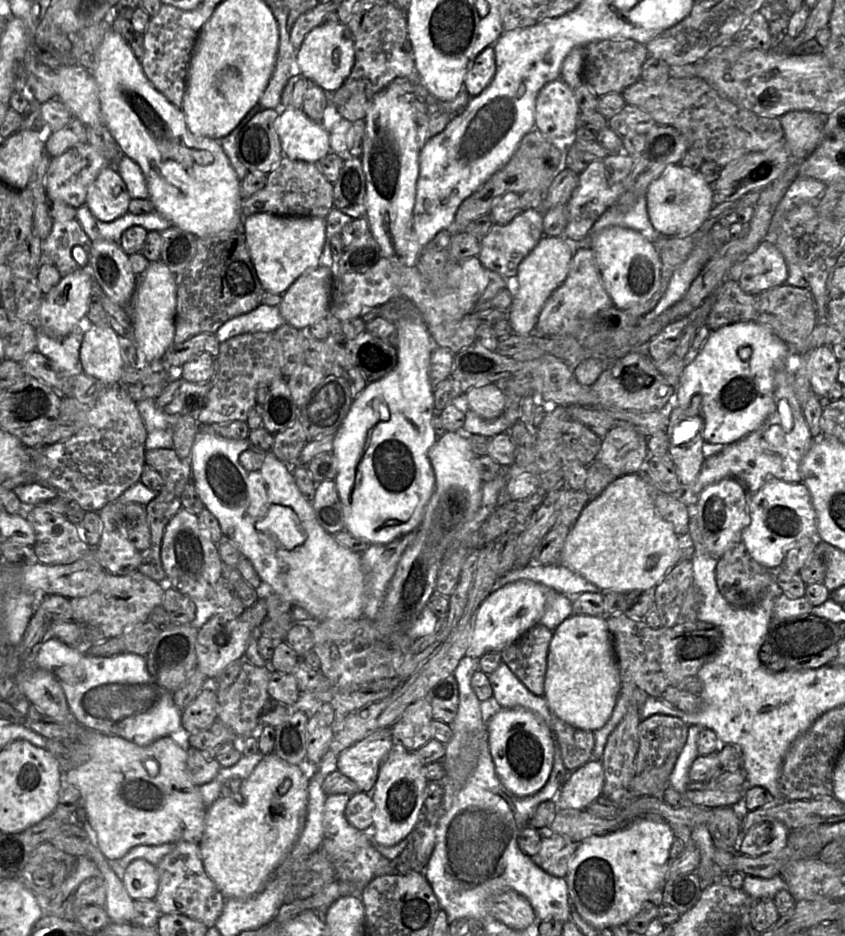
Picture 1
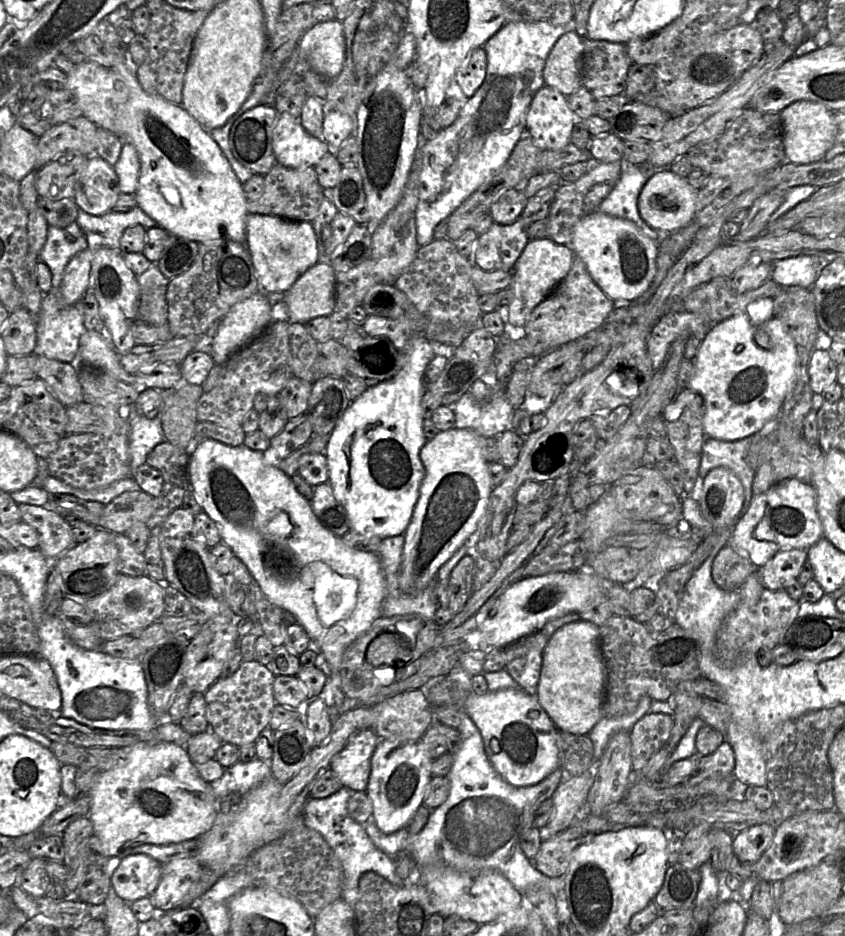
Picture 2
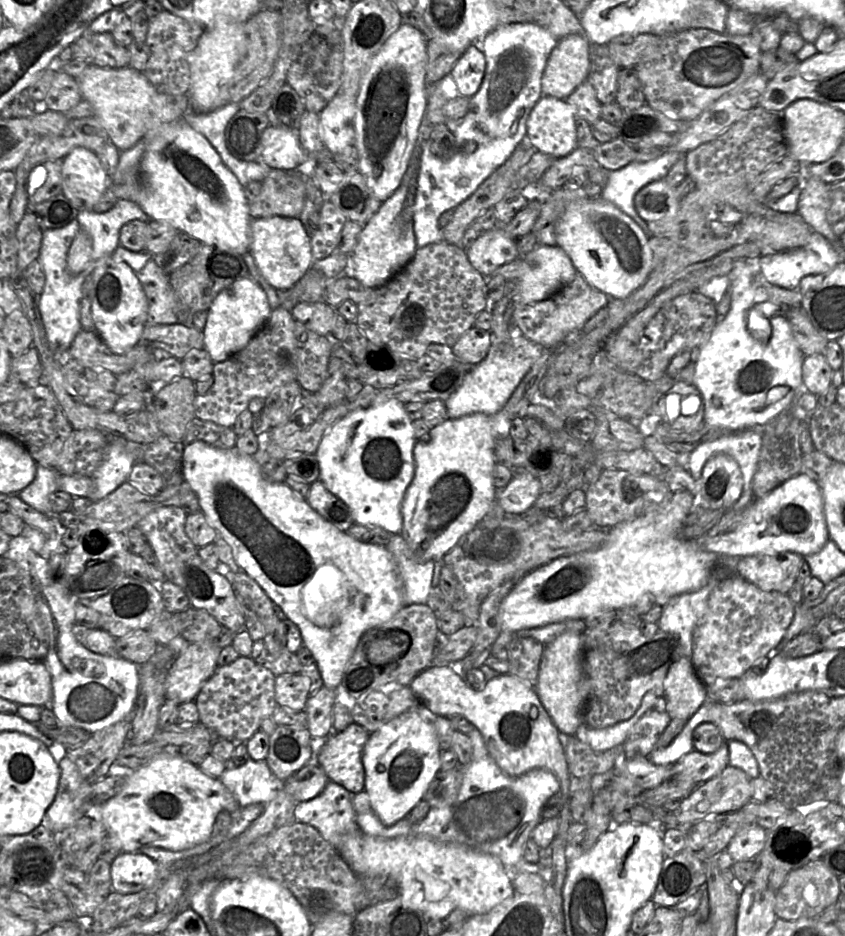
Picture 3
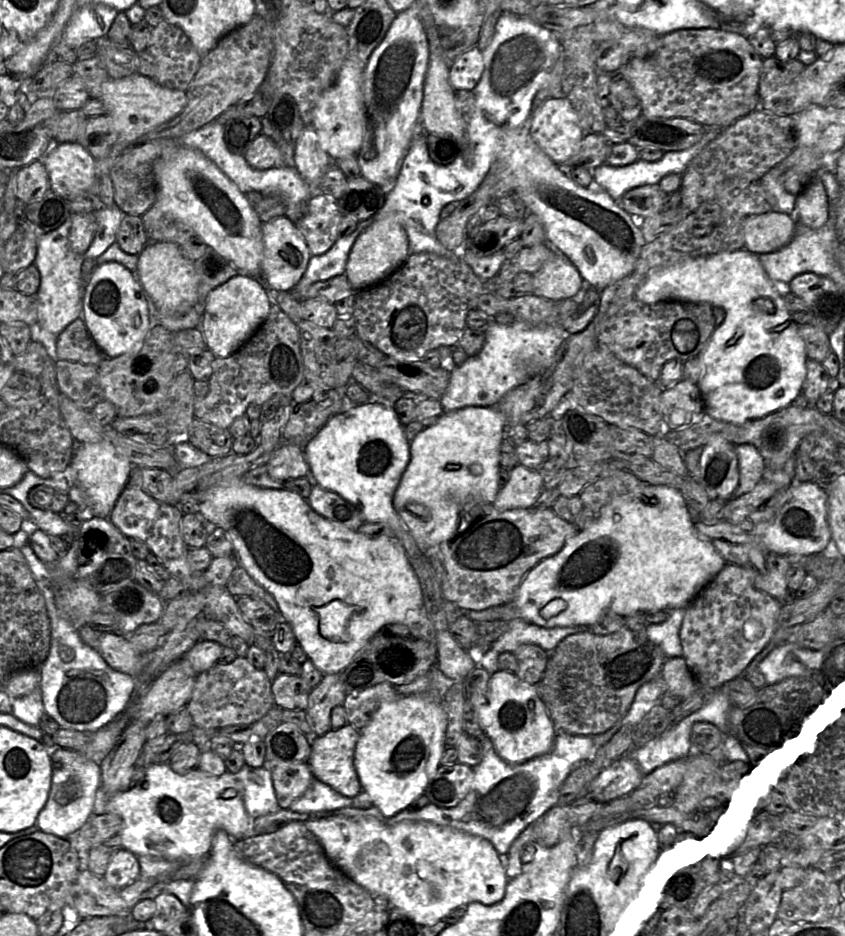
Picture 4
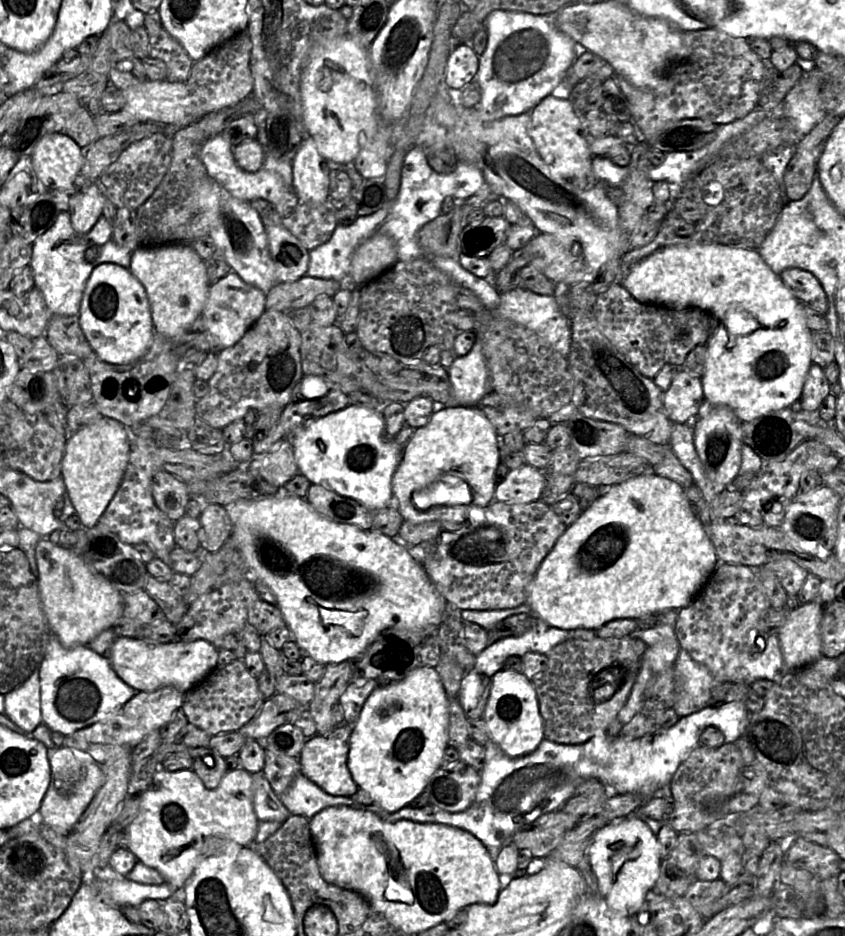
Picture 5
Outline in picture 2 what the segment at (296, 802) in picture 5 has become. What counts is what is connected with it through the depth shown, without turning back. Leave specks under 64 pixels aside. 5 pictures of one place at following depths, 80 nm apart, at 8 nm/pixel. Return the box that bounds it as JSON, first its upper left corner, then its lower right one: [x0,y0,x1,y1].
[303,786,406,909]

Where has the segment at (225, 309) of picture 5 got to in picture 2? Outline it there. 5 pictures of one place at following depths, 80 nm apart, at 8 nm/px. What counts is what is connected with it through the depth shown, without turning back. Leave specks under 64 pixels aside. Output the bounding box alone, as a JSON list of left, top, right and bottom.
[210,291,271,364]

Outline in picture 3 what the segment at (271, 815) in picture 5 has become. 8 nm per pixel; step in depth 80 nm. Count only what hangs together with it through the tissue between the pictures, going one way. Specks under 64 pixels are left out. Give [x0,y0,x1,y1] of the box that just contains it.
[218,758,282,807]

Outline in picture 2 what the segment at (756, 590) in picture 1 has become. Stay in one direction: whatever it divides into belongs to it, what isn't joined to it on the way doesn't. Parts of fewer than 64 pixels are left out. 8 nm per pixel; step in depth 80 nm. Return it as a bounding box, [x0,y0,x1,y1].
[711,544,758,591]

